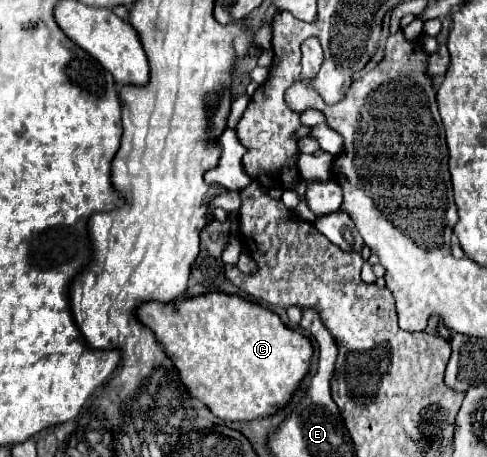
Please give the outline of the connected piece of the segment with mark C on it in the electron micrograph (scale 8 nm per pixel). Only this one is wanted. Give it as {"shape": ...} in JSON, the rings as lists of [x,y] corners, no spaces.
{"shape":[[[208,292],[170,304],[140,304],[136,318],[148,326],[176,366],[182,384],[222,420],[254,420],[280,410],[306,376],[312,344],[286,328],[268,308],[238,294]]]}

